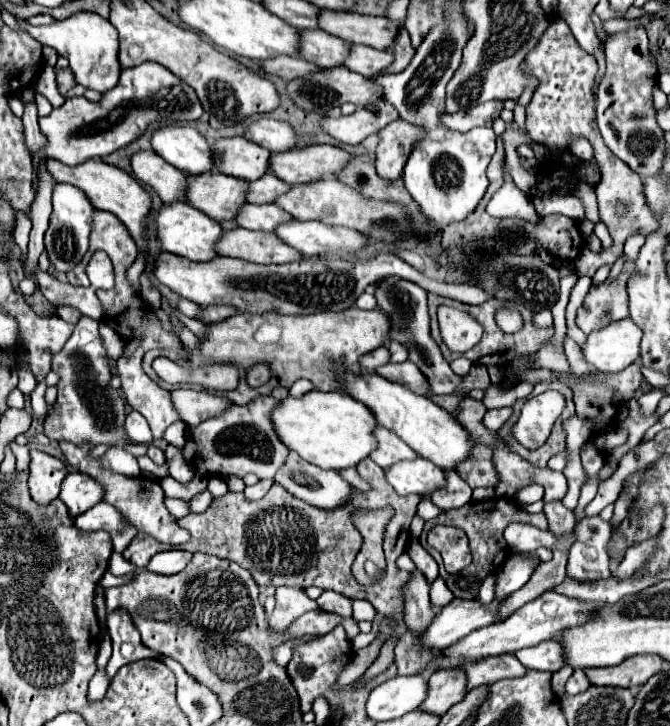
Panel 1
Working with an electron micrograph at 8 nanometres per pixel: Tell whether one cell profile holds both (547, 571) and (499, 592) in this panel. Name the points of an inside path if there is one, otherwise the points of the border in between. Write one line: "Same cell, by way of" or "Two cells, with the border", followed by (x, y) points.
Two cells, with the border (502, 602), (510, 594), (520, 590), (520, 588), (524, 587), (524, 584), (528, 583), (528, 580), (530, 580), (534, 570), (541, 561)

